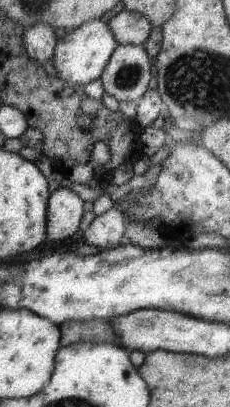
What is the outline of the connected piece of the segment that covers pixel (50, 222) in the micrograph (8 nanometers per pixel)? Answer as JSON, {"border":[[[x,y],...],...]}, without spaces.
{"border":[[[65,187],[49,193],[45,217],[46,242],[62,241],[78,231],[78,223],[84,213],[82,203],[78,195]]]}

